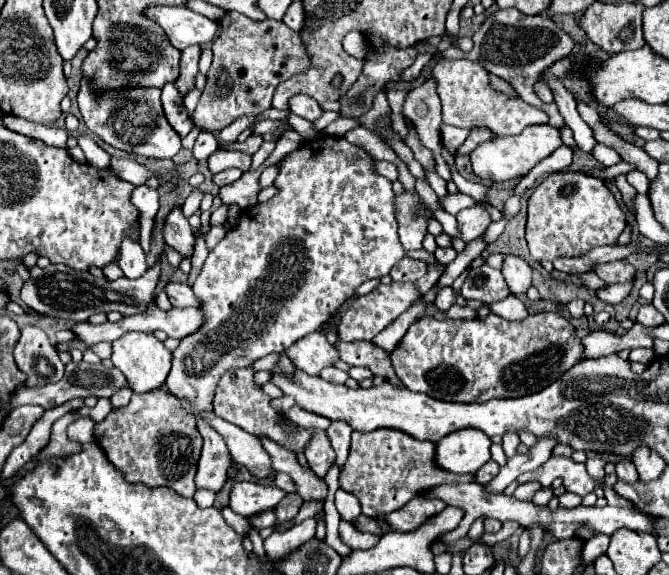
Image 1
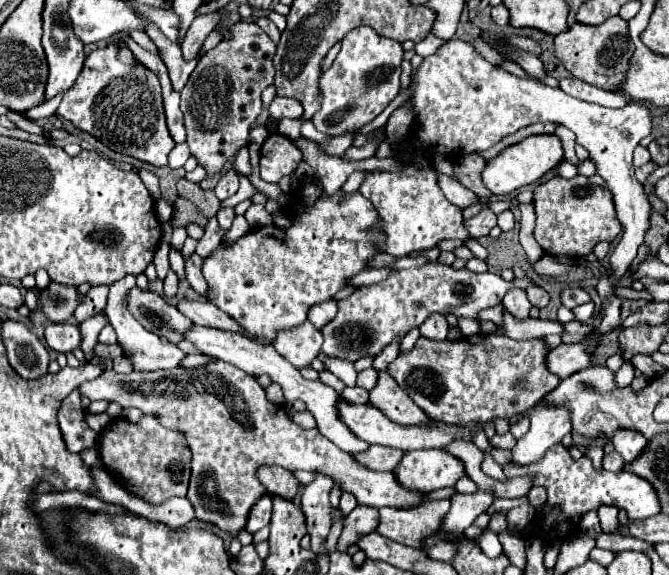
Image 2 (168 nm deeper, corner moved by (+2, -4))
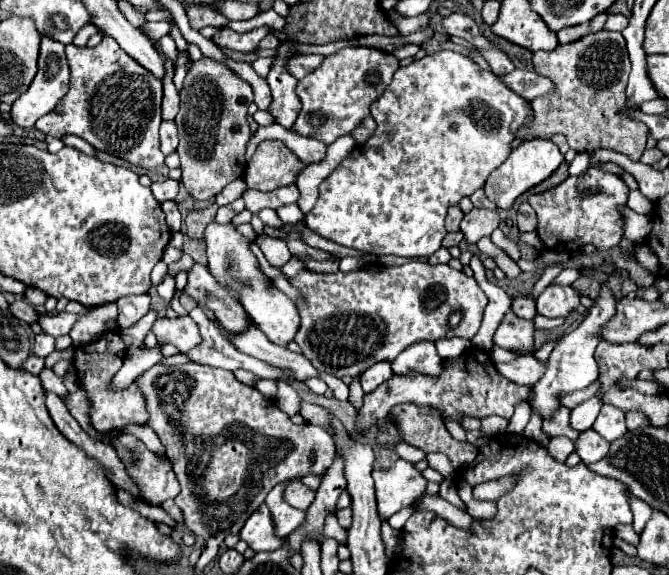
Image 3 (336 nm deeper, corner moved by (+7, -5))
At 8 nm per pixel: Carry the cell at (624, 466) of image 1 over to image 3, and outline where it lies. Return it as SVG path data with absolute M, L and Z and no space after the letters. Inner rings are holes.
M584 430L578 434L574 448L576 448L574 452L580 456L584 464L592 464L602 460L608 454L610 444L604 442L604 438L600 438L600 434L596 434L594 430Z

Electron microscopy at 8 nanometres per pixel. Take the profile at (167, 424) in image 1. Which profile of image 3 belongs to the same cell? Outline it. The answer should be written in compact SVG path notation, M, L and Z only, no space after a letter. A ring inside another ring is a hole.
M122 434L116 438L114 448L120 460L126 464L128 474L142 488L142 496L148 504L160 506L168 498L176 498L180 492L178 480L172 472L170 460L162 460L152 454L136 436Z

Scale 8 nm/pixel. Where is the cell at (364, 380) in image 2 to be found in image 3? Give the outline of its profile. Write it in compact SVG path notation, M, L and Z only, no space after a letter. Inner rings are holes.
M378 362L376 366L368 368L362 376L360 376L360 384L364 394L374 392L382 382L386 382L388 378L392 378L392 368L388 362Z

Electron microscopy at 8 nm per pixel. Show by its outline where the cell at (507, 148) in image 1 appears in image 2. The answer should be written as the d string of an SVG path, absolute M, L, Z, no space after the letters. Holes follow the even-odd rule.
M531 135L505 151L501 151L497 157L489 159L483 169L483 183L493 195L507 195L515 189L521 189L523 185L529 185L543 177L549 169L553 169L563 159L563 147L557 135Z

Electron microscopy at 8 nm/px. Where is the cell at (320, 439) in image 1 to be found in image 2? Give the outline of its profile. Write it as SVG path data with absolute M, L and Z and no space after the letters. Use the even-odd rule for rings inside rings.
M313 473L313 481L305 487L301 503L303 513L307 517L307 533L311 535L311 551L323 553L323 541L331 529L331 503L329 491L333 487L333 479L323 473Z

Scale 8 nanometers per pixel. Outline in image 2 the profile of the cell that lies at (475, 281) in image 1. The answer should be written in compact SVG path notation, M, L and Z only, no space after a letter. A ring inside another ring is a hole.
M437 261L429 263L427 267L419 267L419 269L401 269L399 273L393 273L393 277L389 277L383 283L377 285L369 285L369 287L359 287L353 295L345 297L339 301L339 313L337 317L323 327L323 347L321 353L329 355L329 357L341 357L341 359L349 359L349 361L357 361L363 355L379 355L381 349L385 345L389 345L393 341L395 335L405 335L409 329L421 325L431 313L453 313L457 317L469 317L475 319L477 313L481 309L487 307L495 307L503 301L505 293L509 289L519 287L520 289L527 289L527 285L538 285L529 277L523 279L515 278L512 281L503 281L499 275L495 273L471 273L469 269L453 269L447 265L441 265Z

